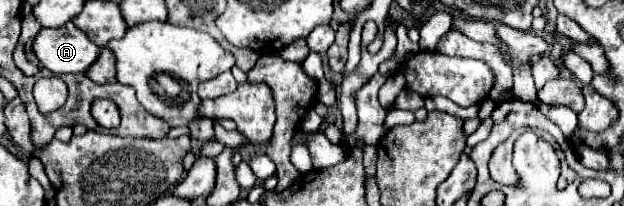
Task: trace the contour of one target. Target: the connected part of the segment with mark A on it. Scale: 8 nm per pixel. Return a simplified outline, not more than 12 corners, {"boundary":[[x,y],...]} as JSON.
{"boundary":[[72,23],[32,49],[54,73],[82,73],[100,47]]}

